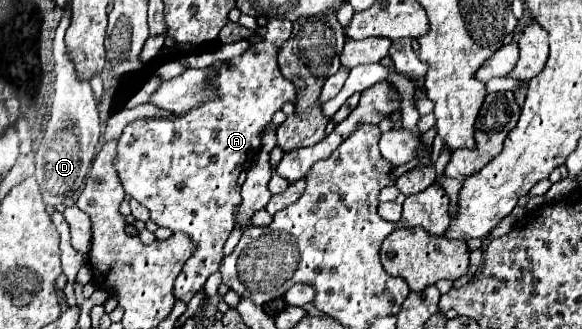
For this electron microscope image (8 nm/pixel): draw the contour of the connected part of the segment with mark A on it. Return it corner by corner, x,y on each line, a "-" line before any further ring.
287,19
269,20
263,40
251,44
241,56
225,62
225,68
217,72
217,92
221,92
217,100
211,100
211,104
203,104
201,108
193,108
193,112
181,116
135,120
123,130
117,142
113,164
125,194
145,206
157,226
169,228
171,232
185,232
197,246
195,254
187,260
179,278
175,280
175,300
187,304
203,288
205,280
217,272
223,260
223,246
235,226
237,204
241,204
241,184
245,182
253,156
257,156
261,150
261,132
285,102
295,100
295,86
281,76
277,66
279,48
290,38
292,30
293,24

